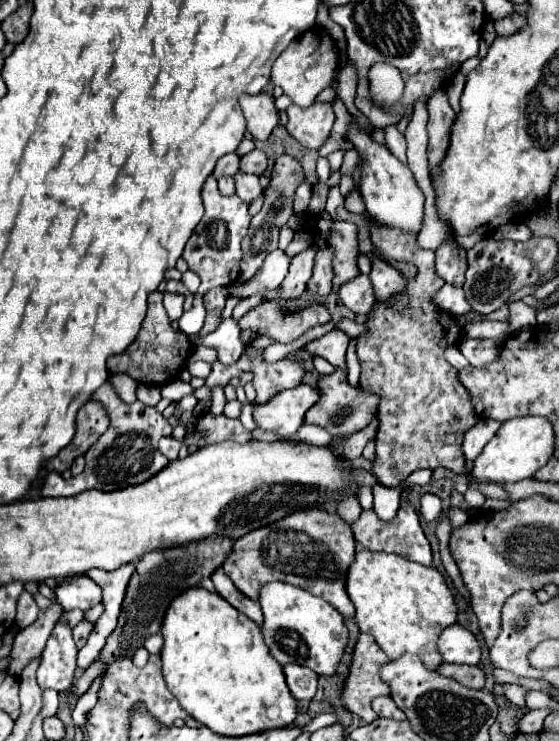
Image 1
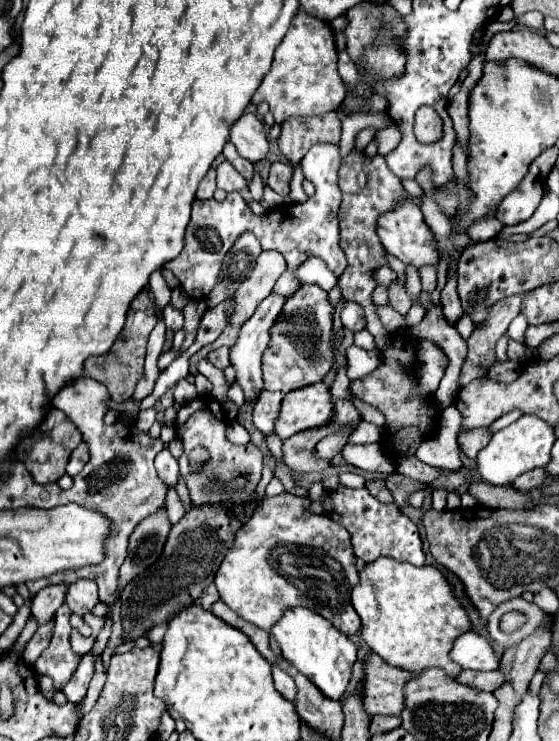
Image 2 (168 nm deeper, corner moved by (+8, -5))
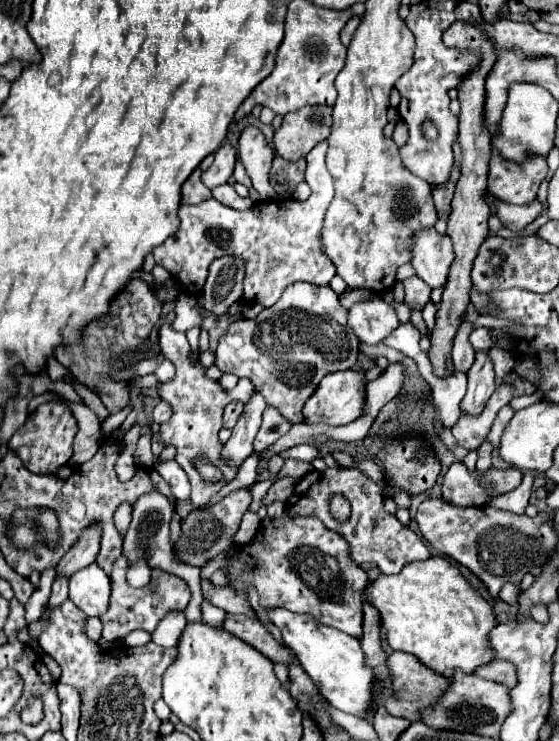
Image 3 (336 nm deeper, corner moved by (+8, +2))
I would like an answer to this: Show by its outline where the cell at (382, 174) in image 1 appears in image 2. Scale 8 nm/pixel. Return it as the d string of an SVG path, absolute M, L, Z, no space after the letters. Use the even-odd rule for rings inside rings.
M401 202L395 212L389 212L385 216L381 216L379 224L377 224L377 234L385 246L385 250L389 254L393 254L395 258L399 258L405 266L415 266L417 270L423 266L435 266L439 262L439 248L437 248L437 240L433 230L425 224L421 210L415 204L409 202Z

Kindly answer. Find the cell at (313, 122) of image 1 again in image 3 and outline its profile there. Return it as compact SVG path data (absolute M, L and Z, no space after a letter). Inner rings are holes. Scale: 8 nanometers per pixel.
M301 107L283 117L281 127L275 131L275 151L287 159L303 159L319 141L331 133L331 107Z

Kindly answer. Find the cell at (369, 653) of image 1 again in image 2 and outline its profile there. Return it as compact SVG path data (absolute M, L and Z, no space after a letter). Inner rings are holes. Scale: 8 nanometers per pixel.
M371 654L363 666L365 672L365 710L375 716L399 716L405 708L403 686L417 674L389 666L381 656Z

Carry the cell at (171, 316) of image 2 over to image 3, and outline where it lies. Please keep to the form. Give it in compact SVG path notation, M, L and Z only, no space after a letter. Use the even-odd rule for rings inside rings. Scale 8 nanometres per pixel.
M161 325L161 327L159 327L159 347L161 347L161 351L165 353L165 357L171 357L171 361L173 361L175 367L177 367L175 379L169 381L169 383L161 383L161 387L159 387L159 397L165 399L165 401L171 405L171 409L173 409L171 421L163 423L159 431L161 431L163 441L165 441L167 445L175 445L175 447L177 447L175 461L183 467L183 471L187 473L187 477L189 477L189 481L191 481L191 501L193 501L193 505L195 505L195 507L201 507L201 505L205 505L215 493L219 493L219 491L223 489L223 485L227 485L229 481L233 481L235 471L233 471L231 467L227 467L227 465L221 461L223 443L219 441L217 433L219 433L219 429L221 429L221 425L223 425L223 409L225 409L225 405L227 405L229 401L233 401L233 399L235 399L235 401L247 401L247 399L251 397L251 393L253 393L253 383L251 383L249 379L241 379L233 391L225 391L217 381L207 379L207 377L203 375L203 365L201 365L201 363L199 363L197 367L193 367L193 365L189 363L189 351L191 351L191 349L189 349L189 343L187 343L185 333L175 331L171 325ZM197 453L203 453L213 465L221 467L223 473L229 475L229 477L225 477L225 479L223 479L221 483L217 483L217 485L205 483L205 481L199 477L199 473L193 469L193 465L191 465L191 459L193 459Z

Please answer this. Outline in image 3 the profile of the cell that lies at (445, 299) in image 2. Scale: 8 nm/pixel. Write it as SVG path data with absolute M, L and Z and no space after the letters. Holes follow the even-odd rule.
M461 319L461 325L457 329L457 335L453 339L453 349L451 349L451 359L453 359L453 365L455 369L467 373L467 369L473 365L473 359L475 359L475 349L471 347L469 343L469 335L473 331L473 323L469 319Z

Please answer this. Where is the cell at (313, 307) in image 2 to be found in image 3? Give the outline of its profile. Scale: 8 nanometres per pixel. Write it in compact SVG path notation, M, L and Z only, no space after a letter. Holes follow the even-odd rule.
M293 283L285 289L281 299L273 305L263 309L257 319L235 319L227 333L219 339L217 351L215 351L215 365L223 373L233 373L237 377L249 377L255 387L263 393L267 405L273 405L285 415L289 421L299 423L301 421L301 409L303 403L311 397L313 389L319 385L319 381L333 371L351 369L357 361L359 341L353 329L347 325L347 309L341 307L339 295L331 287L317 287L317 285L305 285L305 283Z

